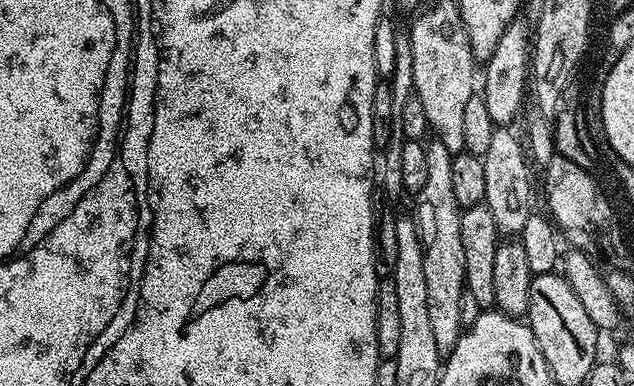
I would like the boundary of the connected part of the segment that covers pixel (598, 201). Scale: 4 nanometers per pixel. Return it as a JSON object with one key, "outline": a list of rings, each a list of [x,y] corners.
{"outline":[[[555,155],[543,167],[545,174],[545,200],[549,203],[547,209],[554,225],[559,229],[572,247],[586,252],[591,257],[606,259],[608,253],[603,250],[598,232],[603,229],[605,221],[610,221],[607,198],[598,184],[596,175],[583,166],[575,166],[571,158]]]}

